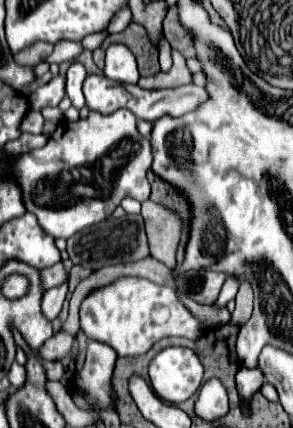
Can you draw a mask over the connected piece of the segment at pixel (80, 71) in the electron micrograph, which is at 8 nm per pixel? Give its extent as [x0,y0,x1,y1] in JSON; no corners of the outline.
[66,62,86,108]

